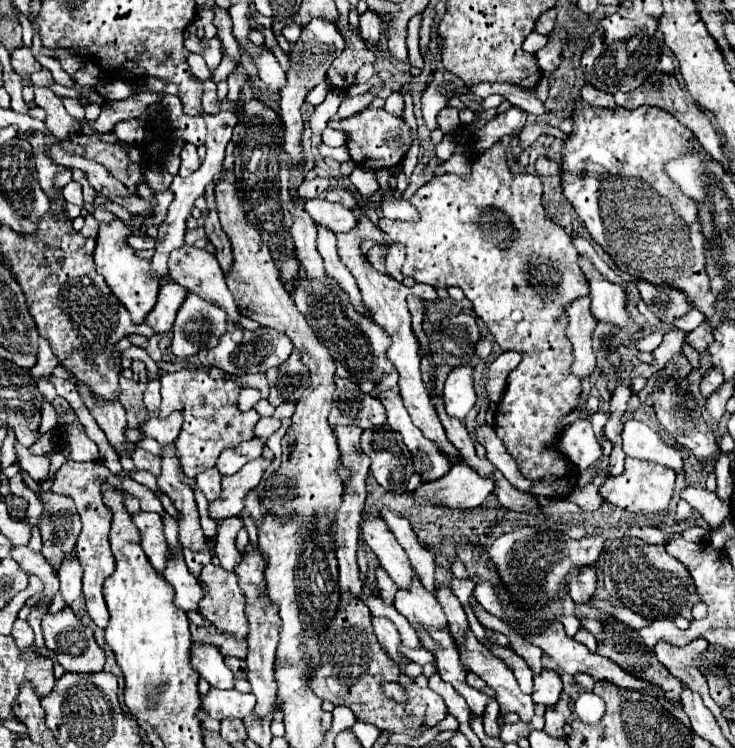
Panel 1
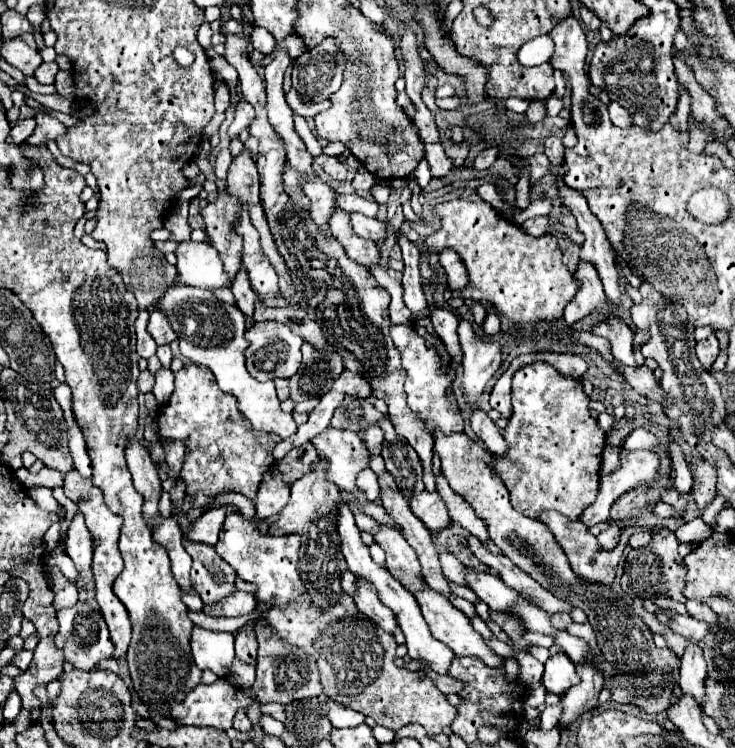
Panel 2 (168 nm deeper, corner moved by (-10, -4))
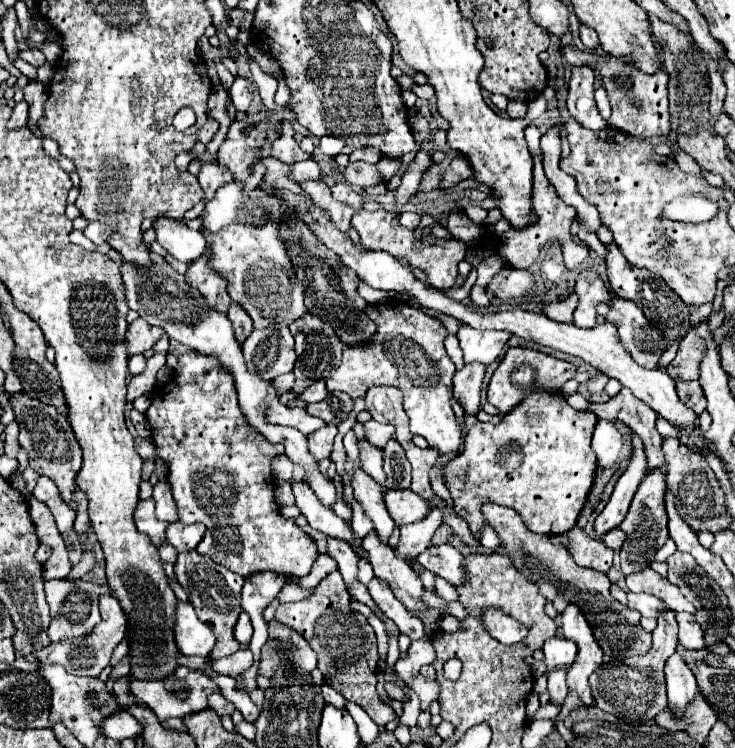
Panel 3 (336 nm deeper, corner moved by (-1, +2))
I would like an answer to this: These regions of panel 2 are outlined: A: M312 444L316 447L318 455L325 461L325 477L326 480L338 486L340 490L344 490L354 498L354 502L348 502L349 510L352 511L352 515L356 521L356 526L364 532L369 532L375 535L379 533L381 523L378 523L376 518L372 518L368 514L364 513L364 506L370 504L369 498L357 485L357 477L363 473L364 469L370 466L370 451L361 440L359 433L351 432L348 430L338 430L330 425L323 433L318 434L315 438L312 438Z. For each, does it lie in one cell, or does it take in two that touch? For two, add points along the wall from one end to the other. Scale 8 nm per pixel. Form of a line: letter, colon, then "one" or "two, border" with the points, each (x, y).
A: one

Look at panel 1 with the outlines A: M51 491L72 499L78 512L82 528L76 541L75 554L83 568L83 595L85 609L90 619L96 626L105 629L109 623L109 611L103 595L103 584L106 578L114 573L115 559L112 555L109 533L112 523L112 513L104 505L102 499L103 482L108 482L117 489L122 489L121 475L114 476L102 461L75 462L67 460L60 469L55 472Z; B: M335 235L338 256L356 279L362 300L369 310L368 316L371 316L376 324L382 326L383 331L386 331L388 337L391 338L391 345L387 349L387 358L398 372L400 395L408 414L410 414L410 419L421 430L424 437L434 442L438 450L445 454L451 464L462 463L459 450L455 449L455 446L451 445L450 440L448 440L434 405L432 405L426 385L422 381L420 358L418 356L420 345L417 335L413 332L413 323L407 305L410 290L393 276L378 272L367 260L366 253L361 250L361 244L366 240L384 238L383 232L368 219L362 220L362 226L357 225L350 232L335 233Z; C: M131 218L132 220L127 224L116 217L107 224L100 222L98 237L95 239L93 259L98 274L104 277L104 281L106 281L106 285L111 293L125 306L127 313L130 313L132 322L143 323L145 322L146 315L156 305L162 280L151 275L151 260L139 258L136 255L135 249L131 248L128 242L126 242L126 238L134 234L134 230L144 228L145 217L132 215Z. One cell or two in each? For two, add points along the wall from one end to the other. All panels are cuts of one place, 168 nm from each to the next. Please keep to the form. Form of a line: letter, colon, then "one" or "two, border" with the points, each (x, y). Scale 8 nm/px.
A: one
B: one
C: one

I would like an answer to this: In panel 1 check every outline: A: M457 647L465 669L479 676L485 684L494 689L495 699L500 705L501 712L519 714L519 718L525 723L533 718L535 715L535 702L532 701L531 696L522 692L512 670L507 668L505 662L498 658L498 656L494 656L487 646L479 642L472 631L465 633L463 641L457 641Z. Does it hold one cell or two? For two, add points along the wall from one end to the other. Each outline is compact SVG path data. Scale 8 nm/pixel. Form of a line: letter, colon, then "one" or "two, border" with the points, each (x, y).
A: one

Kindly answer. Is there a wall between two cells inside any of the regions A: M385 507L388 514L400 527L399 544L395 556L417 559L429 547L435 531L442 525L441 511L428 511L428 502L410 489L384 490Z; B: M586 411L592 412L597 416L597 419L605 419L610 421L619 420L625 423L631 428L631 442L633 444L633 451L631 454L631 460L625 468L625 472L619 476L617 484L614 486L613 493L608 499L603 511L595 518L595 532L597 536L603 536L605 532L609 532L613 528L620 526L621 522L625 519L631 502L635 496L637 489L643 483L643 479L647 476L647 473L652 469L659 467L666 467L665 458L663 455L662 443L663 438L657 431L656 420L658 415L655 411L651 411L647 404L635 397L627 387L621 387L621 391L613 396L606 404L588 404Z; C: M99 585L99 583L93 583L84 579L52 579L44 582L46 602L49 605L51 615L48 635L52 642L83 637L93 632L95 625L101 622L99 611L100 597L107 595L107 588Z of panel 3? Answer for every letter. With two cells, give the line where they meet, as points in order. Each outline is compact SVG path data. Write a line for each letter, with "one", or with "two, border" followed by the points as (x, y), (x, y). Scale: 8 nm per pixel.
A: two, border (429, 512), (421, 520), (400, 527)
B: two, border (631, 431), (638, 436), (643, 444), (647, 469), (649, 471)
C: one

